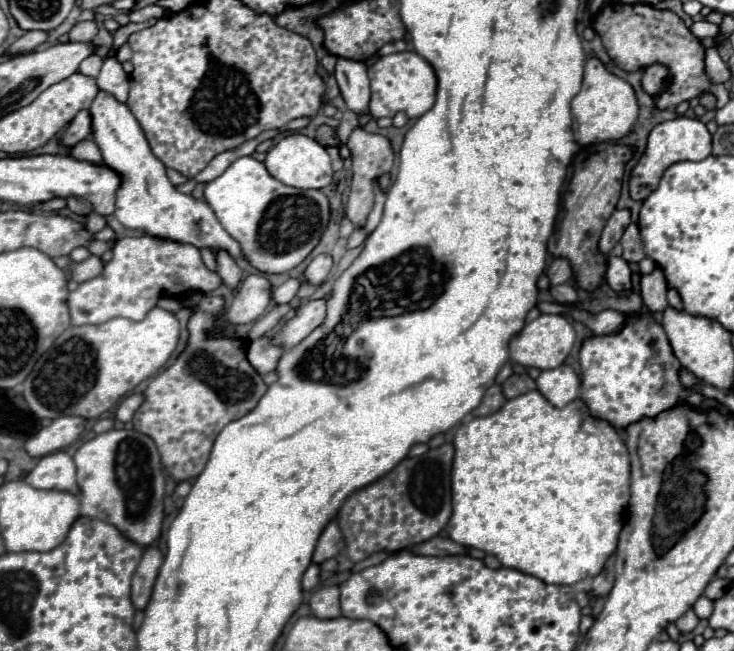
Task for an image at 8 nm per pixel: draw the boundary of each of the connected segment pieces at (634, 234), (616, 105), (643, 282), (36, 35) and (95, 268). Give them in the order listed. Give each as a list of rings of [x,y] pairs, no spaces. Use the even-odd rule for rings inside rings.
[[[628,224],[628,228],[622,234],[620,244],[624,248],[622,258],[626,262],[640,262],[644,258],[644,244],[642,244],[642,236],[636,224]]]
[[[590,58],[584,66],[584,82],[572,100],[572,114],[578,122],[578,144],[598,144],[628,136],[638,120],[639,106],[634,90],[622,78],[610,74],[598,58]]]
[[[660,268],[640,276],[640,296],[650,312],[662,312],[668,306],[666,292],[668,292],[668,282]]]
[[[32,30],[32,32],[26,32],[22,38],[18,38],[10,48],[8,52],[10,54],[22,54],[22,52],[32,52],[36,50],[40,44],[44,44],[48,38],[48,32],[42,32],[42,30]]]
[[[90,256],[88,260],[84,260],[84,262],[80,262],[80,264],[74,266],[72,280],[76,280],[78,284],[82,284],[86,280],[92,280],[92,278],[100,276],[102,274],[102,268],[104,268],[102,260],[98,256]]]

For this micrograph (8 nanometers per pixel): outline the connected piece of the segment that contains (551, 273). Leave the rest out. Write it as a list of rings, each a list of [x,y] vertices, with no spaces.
[[[554,258],[546,274],[548,274],[548,278],[550,278],[550,282],[554,286],[570,282],[574,278],[574,270],[572,270],[572,266],[570,266],[570,262],[566,258]]]

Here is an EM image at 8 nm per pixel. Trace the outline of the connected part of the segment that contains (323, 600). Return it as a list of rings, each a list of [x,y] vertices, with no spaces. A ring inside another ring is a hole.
[[[338,586],[318,588],[310,598],[310,608],[316,618],[338,618],[340,616],[340,590],[338,590]]]

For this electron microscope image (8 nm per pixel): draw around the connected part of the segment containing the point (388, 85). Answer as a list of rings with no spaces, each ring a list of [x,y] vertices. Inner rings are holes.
[[[406,50],[390,56],[380,56],[370,68],[370,88],[372,88],[372,98],[370,98],[370,114],[374,118],[382,116],[394,116],[396,112],[406,112],[408,118],[420,118],[424,110],[432,108],[432,102],[436,98],[436,74],[424,58],[420,58],[416,52]]]

